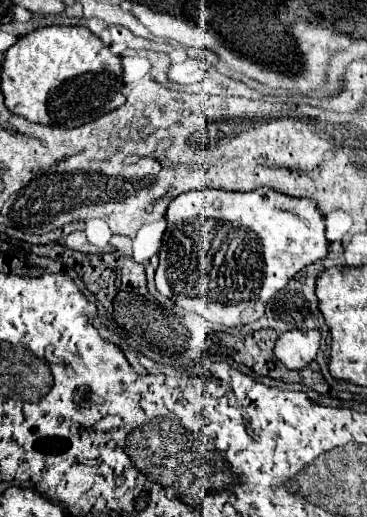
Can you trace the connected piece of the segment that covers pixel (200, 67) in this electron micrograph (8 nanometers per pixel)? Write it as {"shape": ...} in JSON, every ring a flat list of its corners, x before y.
{"shape":[[186,58,184,62,180,64,172,64,170,70,168,70,168,78,176,84,182,84,182,86,188,86,188,84,194,84,194,82,200,82,204,72,208,72,212,68,210,62,206,60,198,60,198,58]]}

